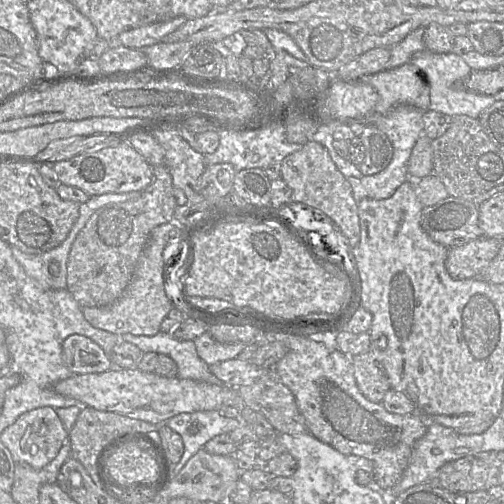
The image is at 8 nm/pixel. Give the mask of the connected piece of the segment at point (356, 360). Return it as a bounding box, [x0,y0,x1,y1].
[350,352,390,403]

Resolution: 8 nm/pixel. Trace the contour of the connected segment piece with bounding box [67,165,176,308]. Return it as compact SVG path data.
M165 165L152 168L153 181L137 199L111 202L98 208L76 236L67 263L67 289L82 308L115 302L128 285L151 231L174 221L172 177Z

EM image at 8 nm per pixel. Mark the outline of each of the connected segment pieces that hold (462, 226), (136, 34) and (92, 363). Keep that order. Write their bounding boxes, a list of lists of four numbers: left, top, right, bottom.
[[421,196,483,249],[117,16,187,49],[63,334,113,375]]

